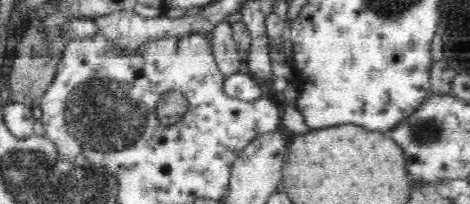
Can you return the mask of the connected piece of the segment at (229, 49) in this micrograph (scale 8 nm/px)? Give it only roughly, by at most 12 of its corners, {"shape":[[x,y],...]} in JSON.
{"shape":[[225,20],[210,32],[213,56],[225,76],[247,61]]}

